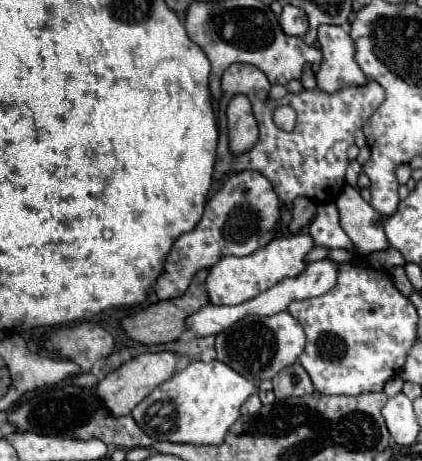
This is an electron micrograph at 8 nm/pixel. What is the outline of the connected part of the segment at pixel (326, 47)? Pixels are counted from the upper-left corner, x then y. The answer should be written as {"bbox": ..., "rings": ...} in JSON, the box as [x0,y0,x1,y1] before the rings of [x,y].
{"bbox":[317,26,367,92],"rings":[[[319,26],[319,44],[323,60],[317,72],[317,86],[325,92],[337,92],[349,84],[365,84],[367,78],[355,62],[355,48],[343,26]]]}

